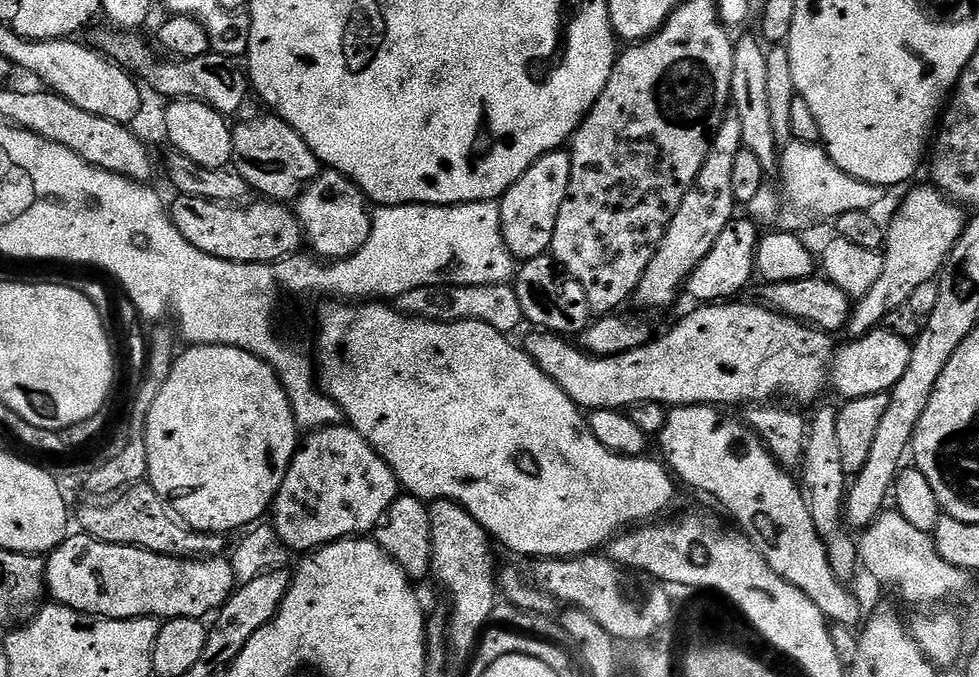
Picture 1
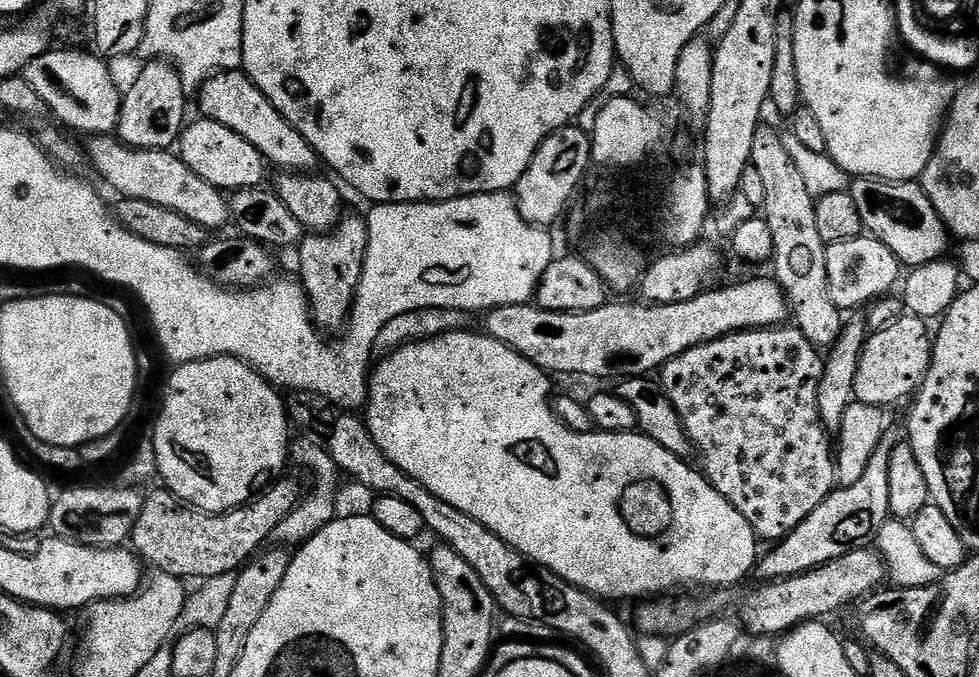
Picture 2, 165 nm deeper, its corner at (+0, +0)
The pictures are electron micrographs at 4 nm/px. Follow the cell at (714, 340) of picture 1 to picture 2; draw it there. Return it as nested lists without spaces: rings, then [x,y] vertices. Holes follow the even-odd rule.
[[[905,315],[895,324],[890,326],[890,330],[882,330],[881,332],[873,332],[867,337],[864,345],[864,351],[860,358],[860,365],[858,366],[858,374],[856,375],[856,394],[855,399],[865,404],[879,404],[881,406],[889,406],[888,404],[896,404],[899,400],[904,400],[913,395],[919,389],[920,385],[924,383],[924,375],[928,372],[928,365],[932,363],[932,346],[933,341],[930,339],[930,332],[928,336],[929,325],[925,321],[920,320],[916,316]]]

